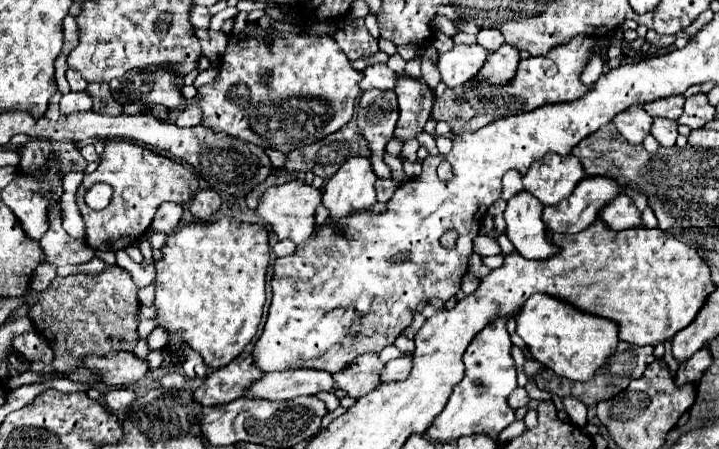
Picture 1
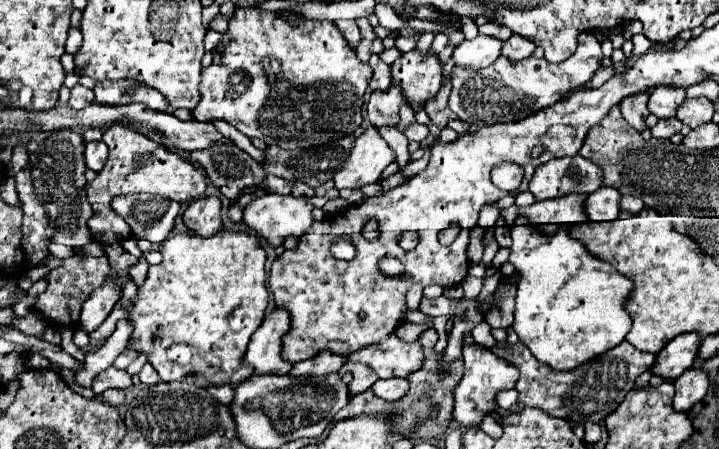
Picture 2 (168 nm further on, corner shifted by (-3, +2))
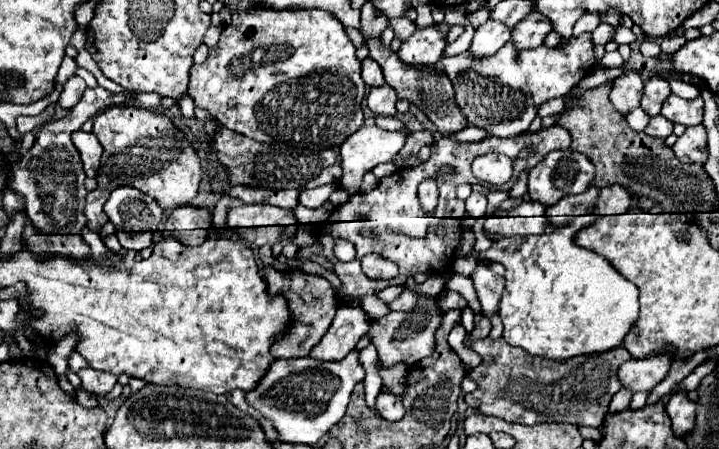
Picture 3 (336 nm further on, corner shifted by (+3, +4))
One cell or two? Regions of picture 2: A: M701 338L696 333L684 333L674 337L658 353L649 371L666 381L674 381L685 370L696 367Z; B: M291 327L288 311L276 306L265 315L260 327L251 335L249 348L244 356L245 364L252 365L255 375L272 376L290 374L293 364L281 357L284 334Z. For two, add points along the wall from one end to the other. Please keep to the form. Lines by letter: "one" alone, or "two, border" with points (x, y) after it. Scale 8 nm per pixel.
A: one
B: one

